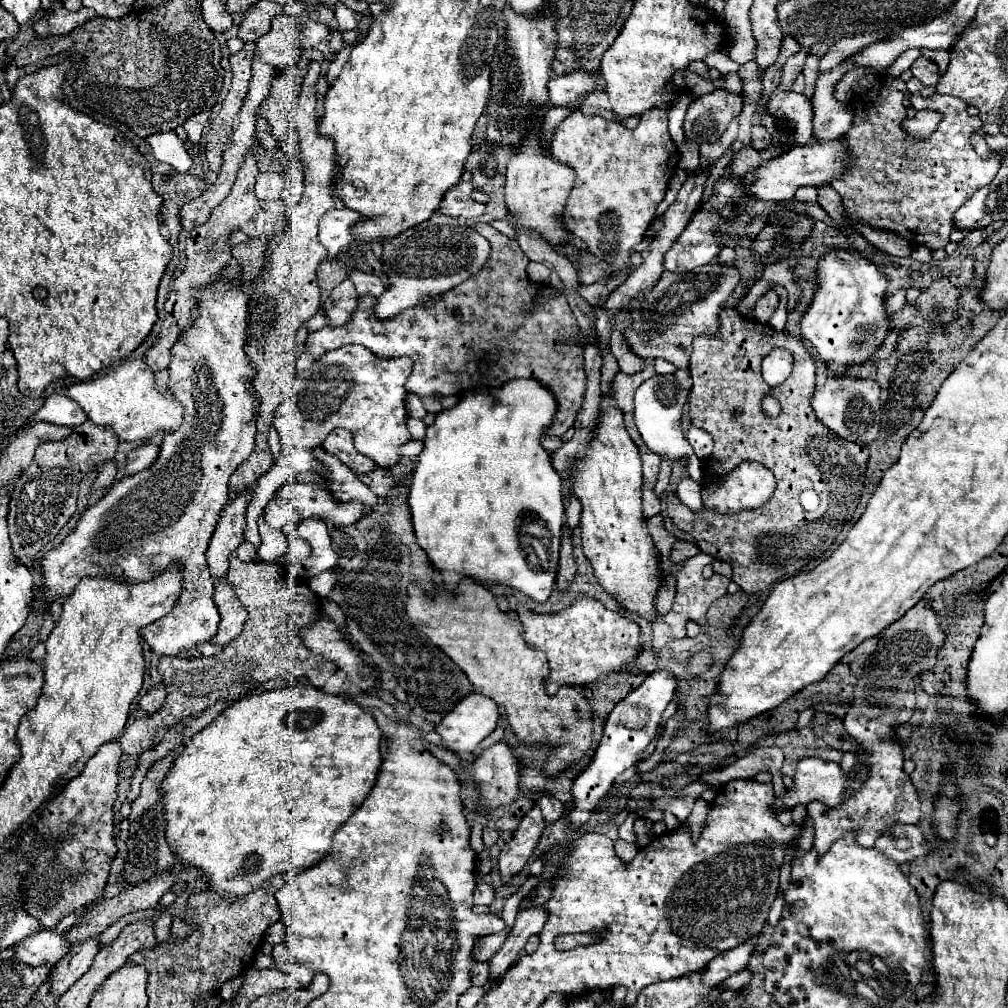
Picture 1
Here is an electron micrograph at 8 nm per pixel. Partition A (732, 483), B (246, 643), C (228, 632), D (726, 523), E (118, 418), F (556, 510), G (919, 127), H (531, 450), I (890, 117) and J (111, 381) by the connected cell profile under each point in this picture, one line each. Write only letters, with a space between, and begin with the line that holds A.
A
B
C
D
E J
F H
G
I

